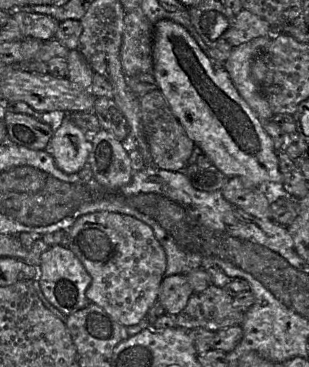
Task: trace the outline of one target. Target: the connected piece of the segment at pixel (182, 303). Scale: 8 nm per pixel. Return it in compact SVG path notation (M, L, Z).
M165 275L160 286L158 302L167 314L177 315L186 307L192 294L186 275Z

